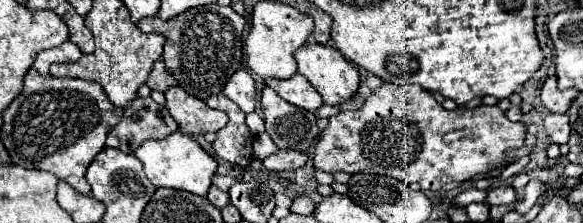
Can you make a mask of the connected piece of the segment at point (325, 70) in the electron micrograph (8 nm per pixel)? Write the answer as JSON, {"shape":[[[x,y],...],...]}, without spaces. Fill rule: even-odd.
{"shape":[[[306,43],[294,53],[294,59],[298,63],[298,73],[304,75],[312,83],[312,87],[322,95],[324,103],[340,105],[356,95],[358,85],[360,85],[360,73],[352,63],[348,63],[342,57],[340,51],[326,45],[318,45],[318,43]]]}

